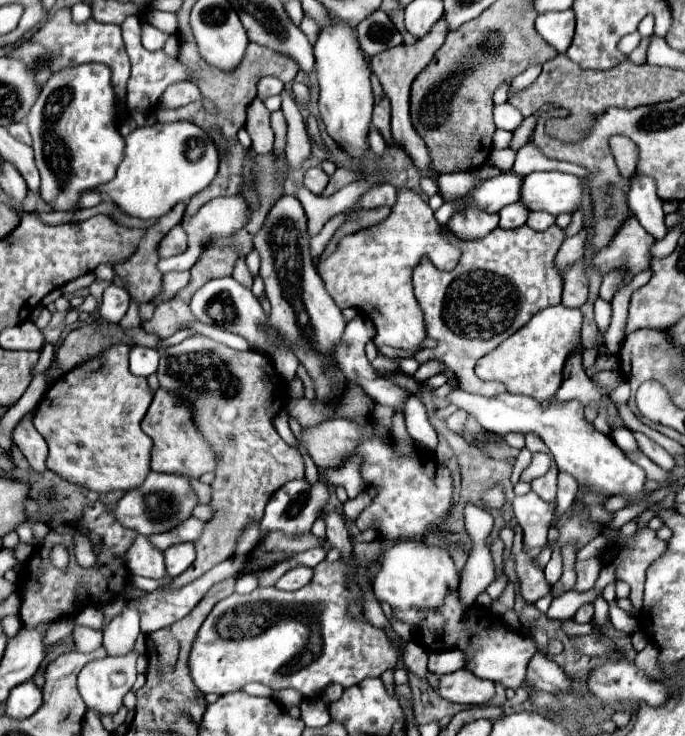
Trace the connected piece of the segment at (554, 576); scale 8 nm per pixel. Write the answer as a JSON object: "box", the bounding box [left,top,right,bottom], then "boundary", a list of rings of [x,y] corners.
{"box":[545,541,561,585],"boundary":[[[549,541],[550,548],[553,549],[553,557],[551,557],[551,561],[547,563],[547,567],[545,567],[545,577],[547,577],[547,581],[551,583],[551,585],[555,585],[557,581],[559,581],[559,577],[561,577],[561,553],[559,553],[559,549],[555,547],[555,541]]]}

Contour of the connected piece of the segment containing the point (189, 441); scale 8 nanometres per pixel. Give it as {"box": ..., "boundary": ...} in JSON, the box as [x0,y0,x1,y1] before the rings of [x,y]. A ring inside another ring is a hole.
{"box":[141,387,217,477],"boundary":[[[159,387],[155,391],[153,403],[141,423],[141,429],[153,439],[151,451],[151,469],[157,473],[179,473],[189,477],[199,477],[207,471],[215,471],[217,457],[207,439],[199,433],[193,417],[193,409],[183,401],[183,397],[175,397],[175,393],[167,393],[167,389]]]}

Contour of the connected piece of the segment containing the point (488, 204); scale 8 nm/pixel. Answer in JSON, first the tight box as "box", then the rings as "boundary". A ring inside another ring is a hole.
{"box":[465,171,523,213],"boundary":[[[509,171],[509,173],[501,173],[495,179],[485,181],[483,185],[467,193],[465,199],[475,201],[487,213],[499,213],[499,209],[503,209],[505,205],[519,201],[521,185],[523,185],[523,177],[513,175],[513,171]]]}

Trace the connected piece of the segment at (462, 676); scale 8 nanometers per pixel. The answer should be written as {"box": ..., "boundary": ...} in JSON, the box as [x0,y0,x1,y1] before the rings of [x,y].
{"box":[439,669,495,705],"boundary":[[[459,669],[451,675],[439,677],[439,697],[453,701],[453,703],[465,703],[465,705],[483,705],[493,699],[495,685],[491,681],[479,679],[467,669]]]}

